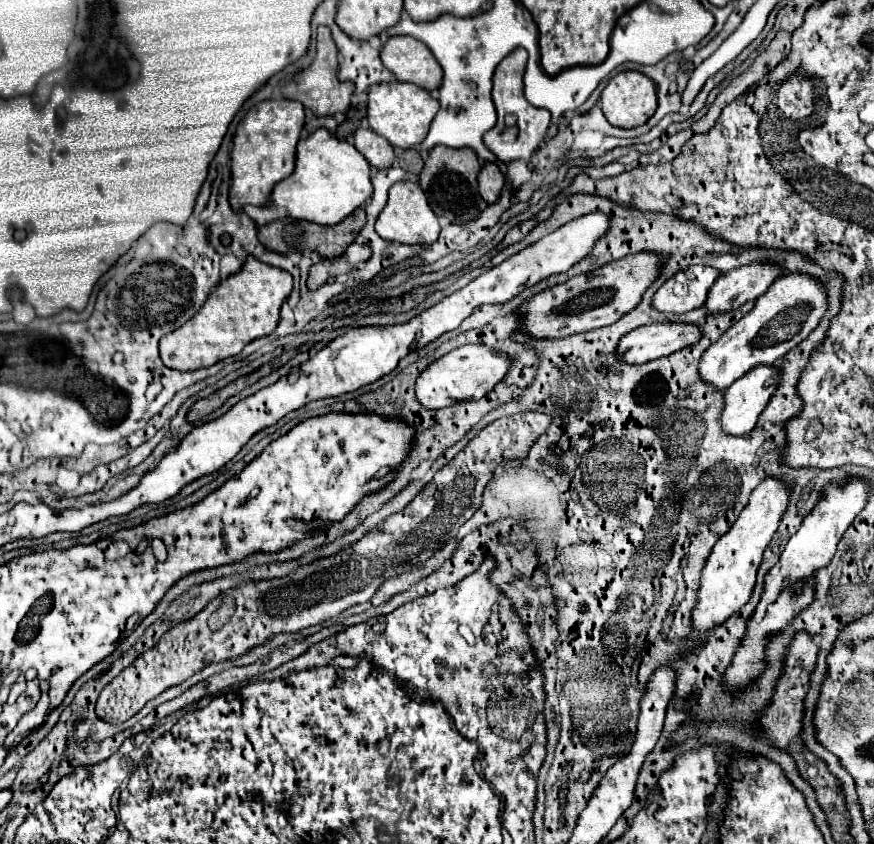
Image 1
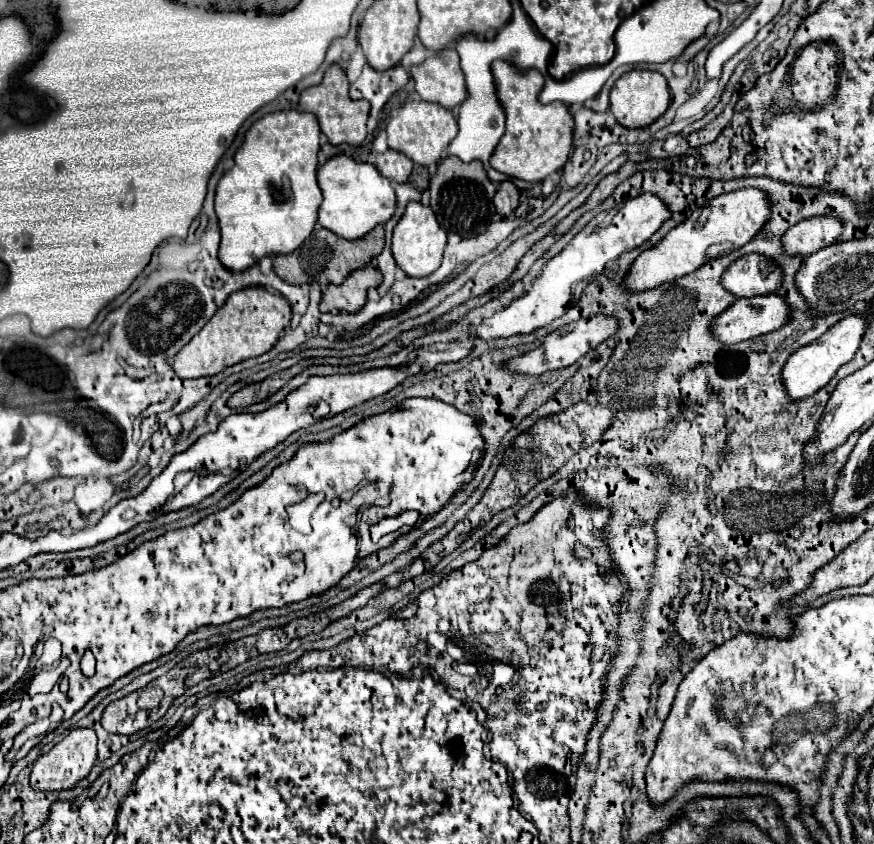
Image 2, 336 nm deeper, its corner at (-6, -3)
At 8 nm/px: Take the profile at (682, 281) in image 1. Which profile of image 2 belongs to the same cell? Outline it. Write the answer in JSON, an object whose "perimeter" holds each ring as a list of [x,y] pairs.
{"perimeter":[[[746,254],[742,258],[738,258],[722,276],[722,286],[726,290],[730,290],[734,296],[738,298],[750,298],[750,296],[762,296],[762,294],[772,294],[780,288],[782,284],[782,276],[784,276],[784,270],[780,266],[774,266],[770,262],[772,258],[764,256],[764,254]]]}

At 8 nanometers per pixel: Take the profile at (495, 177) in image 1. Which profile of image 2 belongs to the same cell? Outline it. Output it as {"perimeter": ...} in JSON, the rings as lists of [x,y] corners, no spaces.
{"perimeter":[[[502,182],[498,186],[498,192],[494,196],[494,206],[496,212],[500,216],[510,216],[516,208],[518,208],[518,198],[520,198],[520,190],[512,184],[512,182]]]}

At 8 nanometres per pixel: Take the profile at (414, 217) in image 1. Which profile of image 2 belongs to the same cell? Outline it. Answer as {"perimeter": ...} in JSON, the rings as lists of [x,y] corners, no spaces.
{"perimeter":[[[410,202],[392,236],[392,254],[396,264],[406,272],[406,276],[420,278],[432,274],[442,264],[442,254],[446,246],[446,232],[438,224],[432,208],[422,206],[420,202]]]}

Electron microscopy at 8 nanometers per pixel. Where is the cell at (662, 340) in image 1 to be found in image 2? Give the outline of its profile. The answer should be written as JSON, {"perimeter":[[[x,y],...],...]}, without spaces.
{"perimeter":[[[768,294],[768,296],[752,296],[748,300],[736,300],[726,312],[722,312],[714,320],[714,336],[724,344],[736,344],[754,336],[762,336],[768,332],[774,332],[776,328],[782,328],[790,320],[790,306],[780,294]]]}

